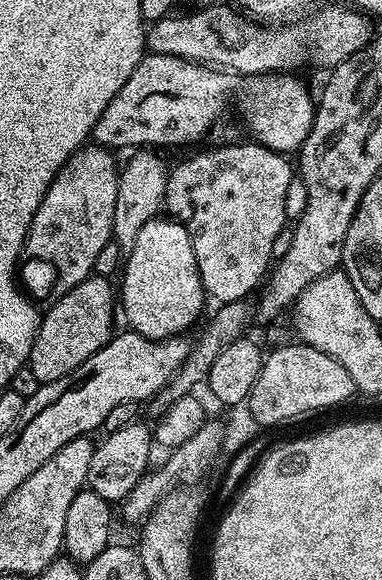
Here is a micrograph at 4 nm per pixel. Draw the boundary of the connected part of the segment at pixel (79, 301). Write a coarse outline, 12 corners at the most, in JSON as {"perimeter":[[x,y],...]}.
{"perimeter":[[92,273],[41,316],[29,367],[72,373],[115,334],[116,287]]}

